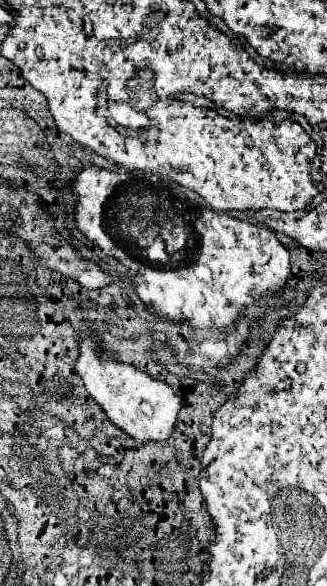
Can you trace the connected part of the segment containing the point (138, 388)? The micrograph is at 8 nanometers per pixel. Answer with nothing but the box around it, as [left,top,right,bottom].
[76,336,180,444]

